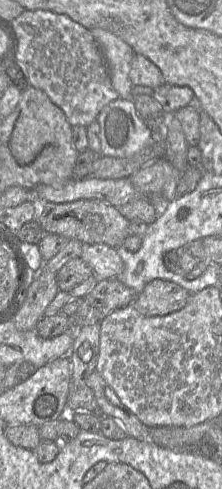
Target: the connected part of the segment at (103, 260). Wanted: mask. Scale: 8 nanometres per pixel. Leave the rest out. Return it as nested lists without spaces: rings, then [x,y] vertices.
[[[83,244],[80,257],[92,268],[97,279],[116,278],[124,269],[118,250],[105,244]]]

